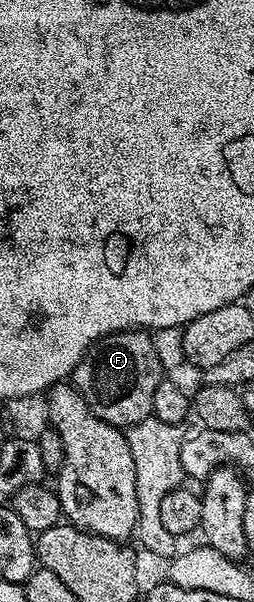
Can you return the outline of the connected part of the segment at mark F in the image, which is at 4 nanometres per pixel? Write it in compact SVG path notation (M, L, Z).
M123 329L90 346L88 354L76 364L74 388L90 407L93 417L117 427L131 427L152 416L154 391L158 391L161 379L152 333L143 329Z

